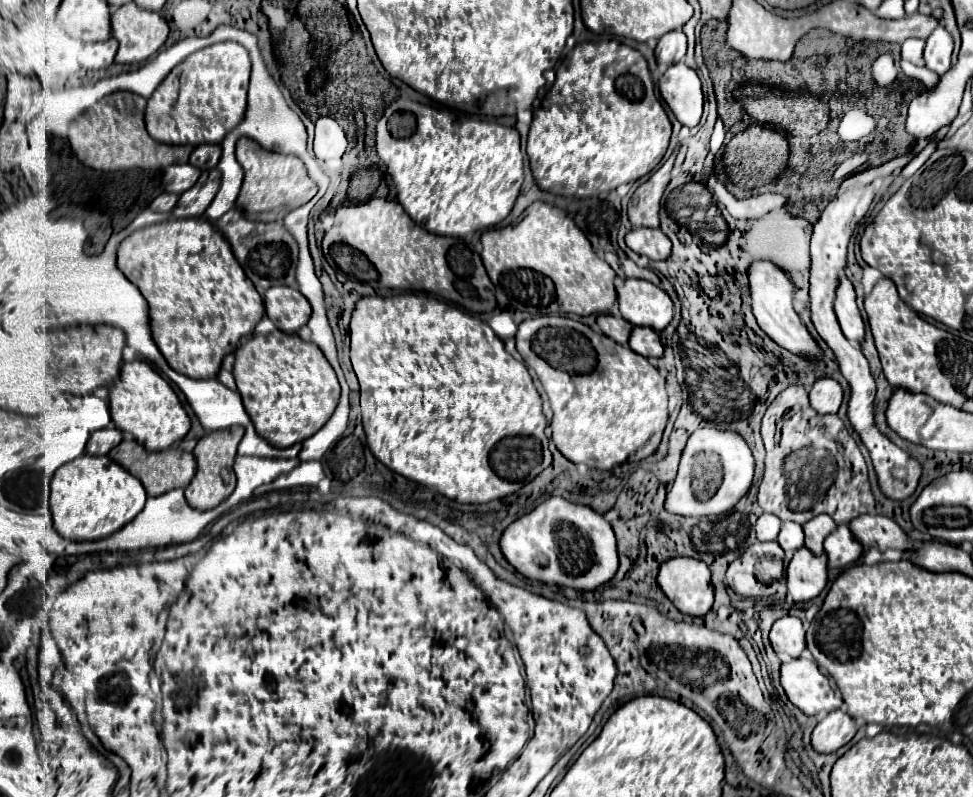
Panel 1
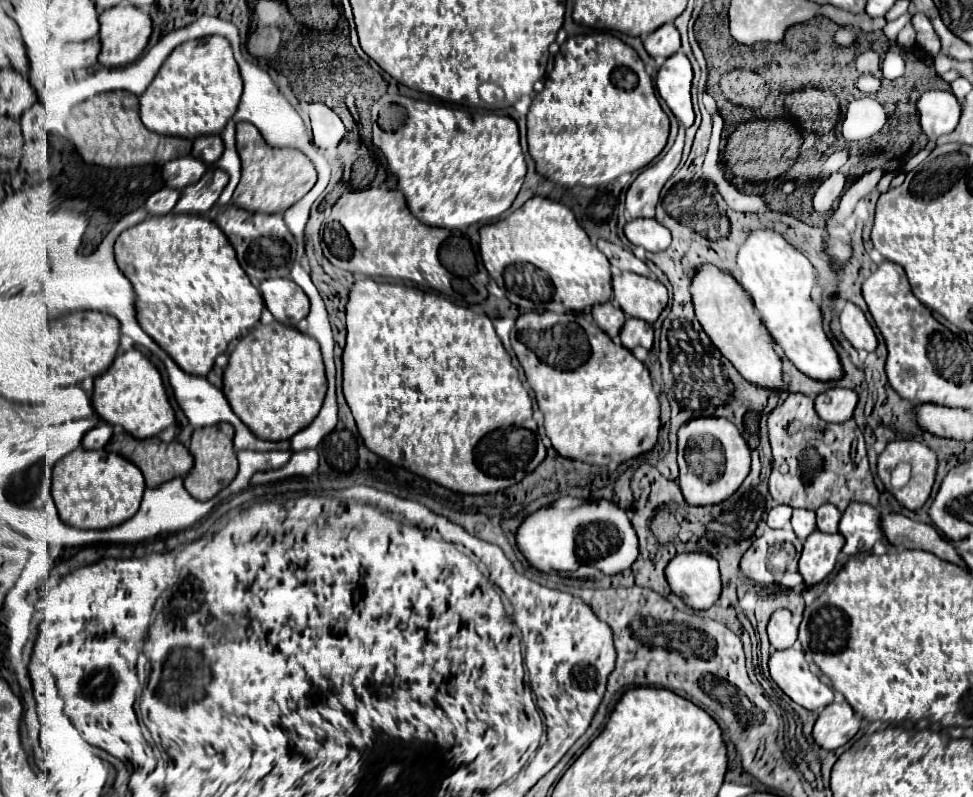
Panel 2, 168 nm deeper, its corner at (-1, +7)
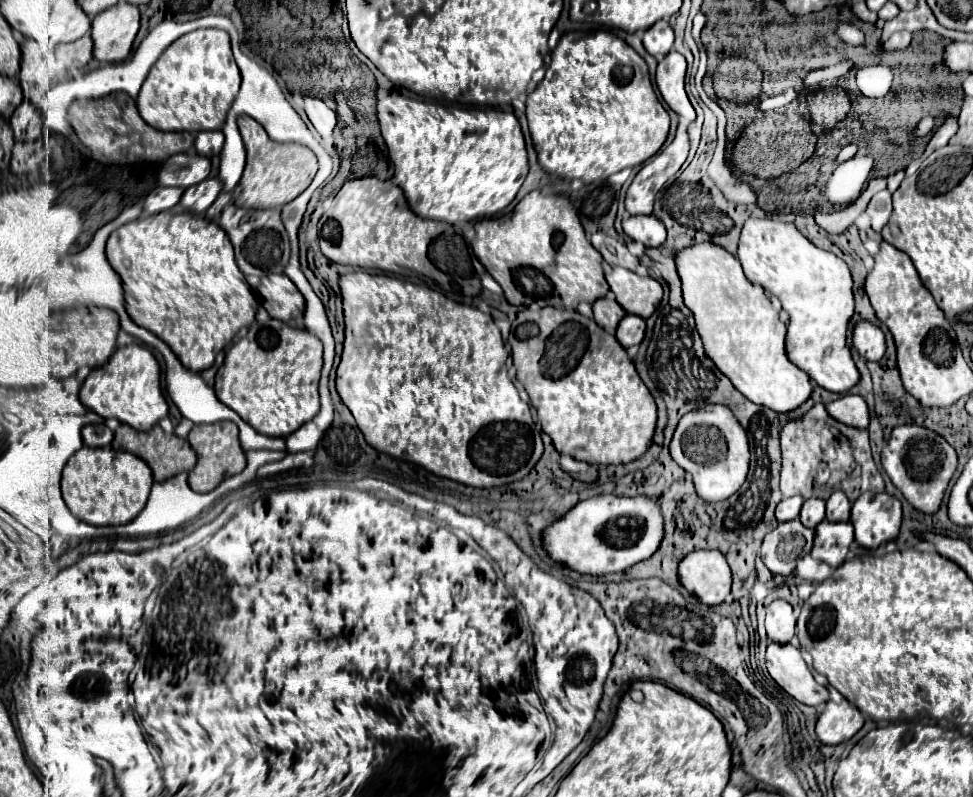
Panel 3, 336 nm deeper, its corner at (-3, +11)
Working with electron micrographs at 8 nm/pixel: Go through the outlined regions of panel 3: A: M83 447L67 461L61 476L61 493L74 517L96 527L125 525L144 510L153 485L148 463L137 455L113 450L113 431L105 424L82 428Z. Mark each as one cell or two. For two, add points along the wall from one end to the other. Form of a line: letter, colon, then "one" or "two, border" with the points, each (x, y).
A: two, border (83, 445), (86, 444), (93, 447), (110, 446)

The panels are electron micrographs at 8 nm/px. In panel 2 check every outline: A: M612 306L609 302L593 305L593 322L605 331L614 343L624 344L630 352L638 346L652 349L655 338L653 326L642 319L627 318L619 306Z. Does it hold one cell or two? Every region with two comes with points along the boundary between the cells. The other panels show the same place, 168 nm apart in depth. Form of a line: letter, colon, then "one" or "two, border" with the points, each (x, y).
A: two, border (627, 318), (619, 332), (621, 343)

